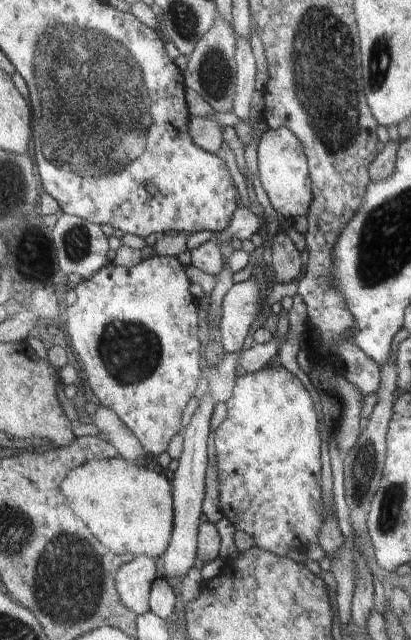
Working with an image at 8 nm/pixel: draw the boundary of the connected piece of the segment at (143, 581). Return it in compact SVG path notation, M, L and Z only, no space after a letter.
M148 554L136 555L130 564L122 566L122 570L118 572L118 594L122 596L122 604L124 604L126 608L134 611L137 615L144 614L151 610L149 600L154 581L160 576L159 571L156 570L156 563L158 564L159 561L159 558Z

